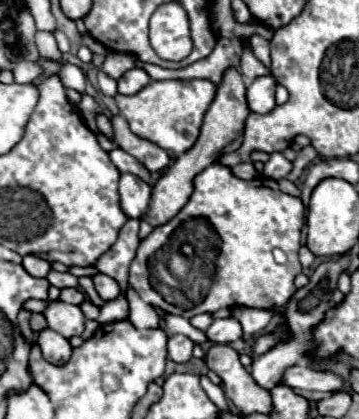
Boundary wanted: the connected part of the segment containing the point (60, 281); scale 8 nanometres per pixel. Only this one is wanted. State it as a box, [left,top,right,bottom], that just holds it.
[47,270,77,288]

